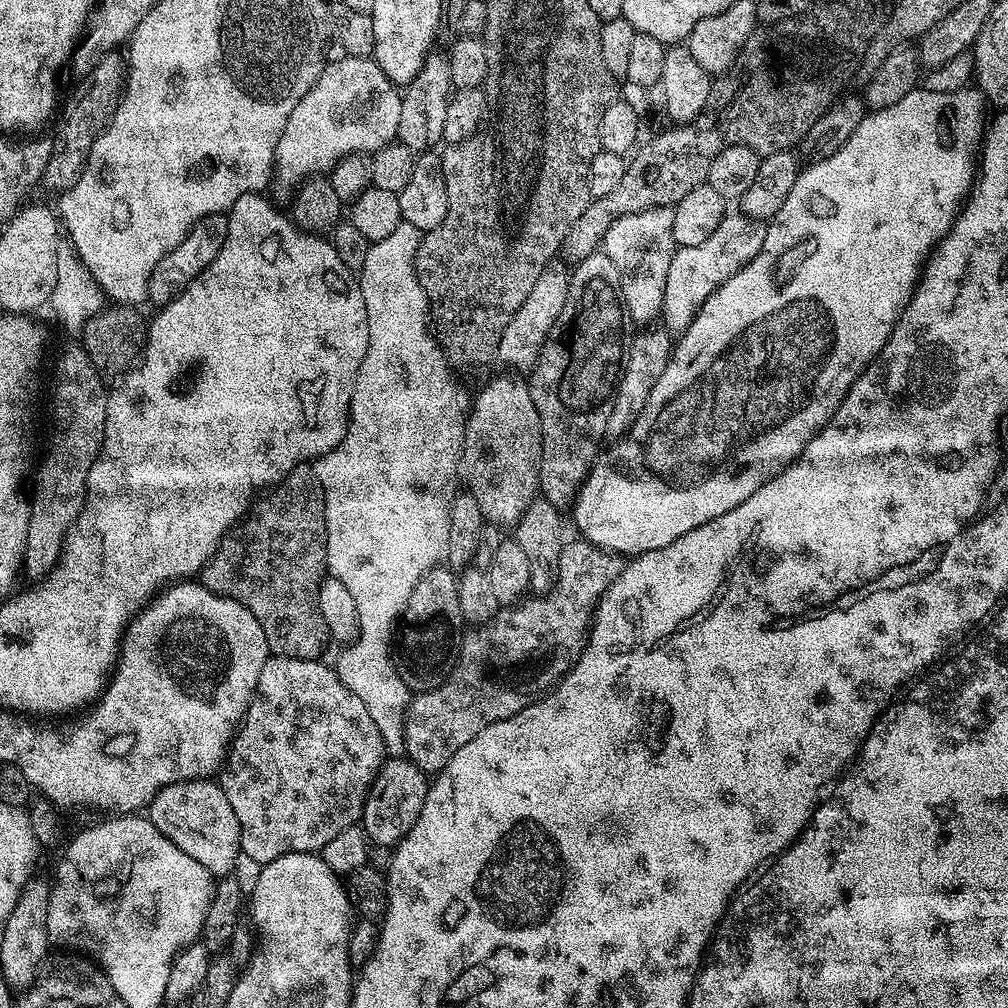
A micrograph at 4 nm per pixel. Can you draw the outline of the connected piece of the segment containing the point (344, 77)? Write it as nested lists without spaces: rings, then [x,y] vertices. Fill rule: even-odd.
[[[347,54],[341,57],[341,60],[333,59],[325,64],[318,82],[310,86],[298,106],[290,110],[290,118],[286,118],[286,126],[276,143],[274,159],[275,183],[277,181],[284,188],[292,190],[309,178],[331,173],[332,167],[344,156],[355,152],[371,154],[396,140],[398,117],[402,114],[401,89],[390,78],[386,78],[375,59]]]

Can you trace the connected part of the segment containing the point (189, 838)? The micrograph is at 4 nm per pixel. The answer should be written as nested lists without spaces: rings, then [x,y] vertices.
[[[215,779],[179,780],[162,790],[158,790],[156,797],[148,803],[146,815],[149,822],[158,831],[166,834],[166,838],[170,838],[170,842],[174,842],[174,846],[178,846],[178,850],[186,850],[186,854],[190,854],[190,858],[194,858],[194,862],[206,866],[206,870],[211,872],[213,877],[224,878],[235,873],[232,871],[236,868],[236,859],[241,859],[242,856],[240,827],[234,809],[230,807],[226,794],[222,794],[219,783]]]

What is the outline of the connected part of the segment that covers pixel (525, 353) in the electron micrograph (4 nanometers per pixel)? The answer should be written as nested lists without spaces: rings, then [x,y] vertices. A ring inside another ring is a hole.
[[[556,267],[545,268],[538,282],[534,282],[534,290],[530,290],[522,306],[514,310],[514,318],[510,318],[506,330],[502,330],[502,342],[498,342],[496,360],[504,363],[508,368],[517,368],[518,371],[524,372],[520,374],[531,373],[558,314],[562,312],[562,306],[566,304],[570,276],[567,271],[563,272],[562,269]]]

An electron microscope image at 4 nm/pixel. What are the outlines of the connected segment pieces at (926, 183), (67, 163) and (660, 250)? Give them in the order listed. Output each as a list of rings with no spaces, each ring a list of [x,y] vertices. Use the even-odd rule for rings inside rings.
[[[917,86],[913,92],[906,94],[906,98],[901,98],[899,102],[894,102],[894,106],[886,106],[877,112],[869,111],[865,115],[863,122],[858,126],[858,130],[854,130],[854,134],[850,134],[846,146],[842,146],[842,150],[838,150],[838,154],[834,154],[829,160],[823,160],[817,164],[809,163],[807,165],[808,168],[805,167],[801,171],[794,182],[794,190],[790,190],[790,194],[786,194],[786,202],[782,202],[782,210],[778,210],[778,214],[772,217],[768,224],[766,242],[762,242],[762,250],[758,250],[756,257],[746,266],[742,266],[742,270],[738,270],[738,274],[734,274],[729,280],[722,282],[722,286],[718,286],[718,290],[714,290],[714,294],[710,294],[710,298],[706,298],[706,302],[700,307],[700,312],[694,318],[694,322],[690,324],[684,335],[679,337],[679,340],[675,343],[672,349],[672,359],[669,360],[666,370],[662,370],[658,382],[654,382],[654,390],[650,390],[650,398],[646,398],[646,406],[642,406],[642,414],[638,414],[634,426],[628,433],[619,437],[613,443],[616,444],[613,448],[608,450],[606,448],[597,455],[596,463],[592,465],[587,478],[584,479],[584,484],[580,487],[580,493],[576,496],[575,505],[570,512],[570,515],[576,519],[577,530],[580,531],[577,533],[583,539],[599,545],[605,551],[623,554],[628,558],[641,556],[644,552],[658,550],[662,546],[670,546],[670,542],[674,542],[674,538],[682,538],[682,534],[702,526],[714,518],[722,518],[722,514],[726,514],[726,510],[734,510],[734,506],[746,502],[746,498],[750,498],[750,494],[754,494],[754,490],[758,490],[766,482],[770,482],[770,478],[774,478],[783,468],[788,464],[793,464],[800,457],[804,447],[828,425],[834,410],[838,410],[842,398],[846,398],[850,386],[854,386],[856,379],[872,365],[873,360],[879,357],[880,351],[886,346],[886,342],[898,322],[898,318],[904,313],[904,308],[910,302],[912,295],[916,293],[916,283],[920,280],[921,271],[924,265],[928,263],[928,257],[932,255],[933,248],[952,229],[952,224],[955,223],[957,216],[959,216],[961,209],[964,207],[978,175],[978,153],[981,151],[984,143],[986,131],[984,108],[986,109],[985,97],[972,86],[965,86],[953,92],[931,92],[929,88]]]
[[[119,51],[110,52],[90,70],[90,74],[79,81],[80,85],[68,96],[68,101],[63,101],[58,112],[56,124],[56,136],[51,137],[52,153],[50,162],[46,162],[43,183],[49,184],[62,194],[78,182],[80,171],[83,170],[85,162],[88,161],[90,150],[94,142],[104,133],[104,129],[114,118],[114,114],[120,105],[120,98],[124,95],[126,87],[126,60]],[[64,108],[64,109],[63,109]],[[60,116],[60,121],[59,120]]]
[[[651,208],[638,214],[626,214],[618,218],[606,230],[602,250],[618,269],[618,282],[622,286],[622,298],[633,325],[648,326],[651,320],[659,321],[664,310],[666,274],[670,274],[670,262],[678,245],[674,242],[674,214],[672,208]]]

